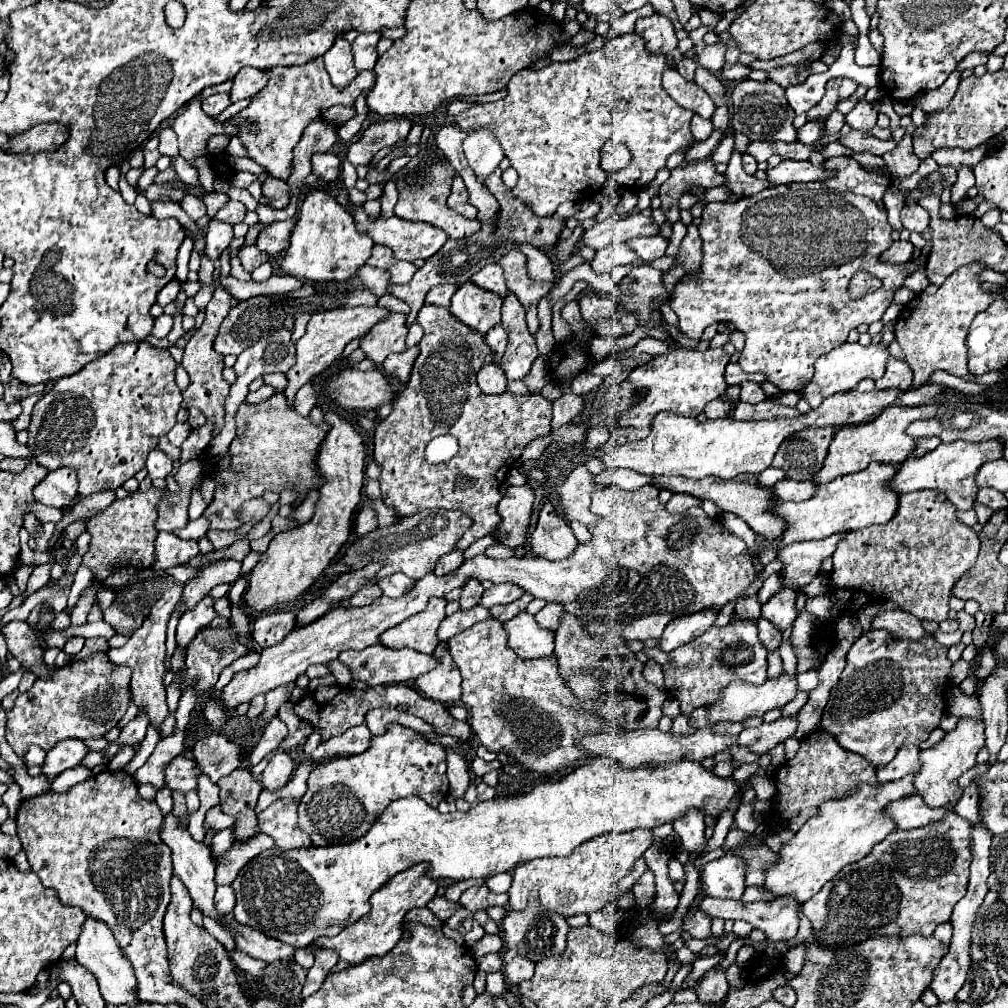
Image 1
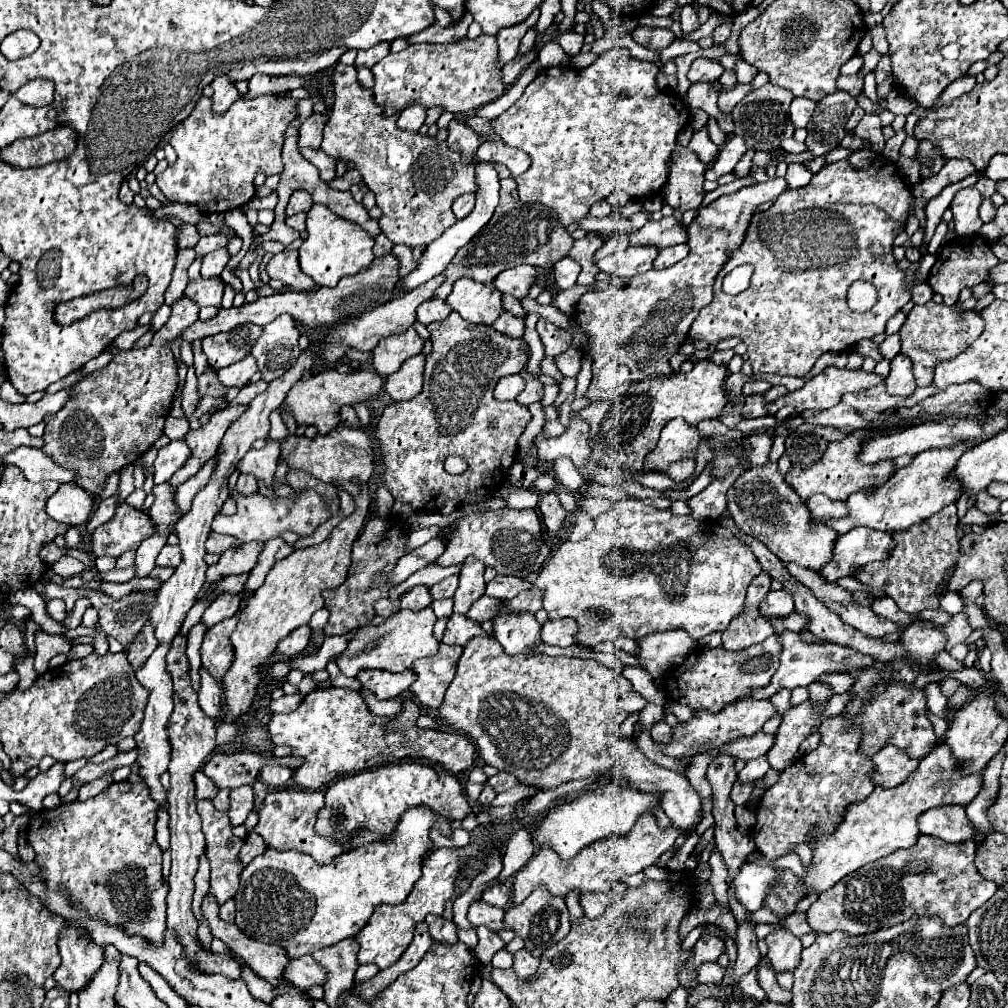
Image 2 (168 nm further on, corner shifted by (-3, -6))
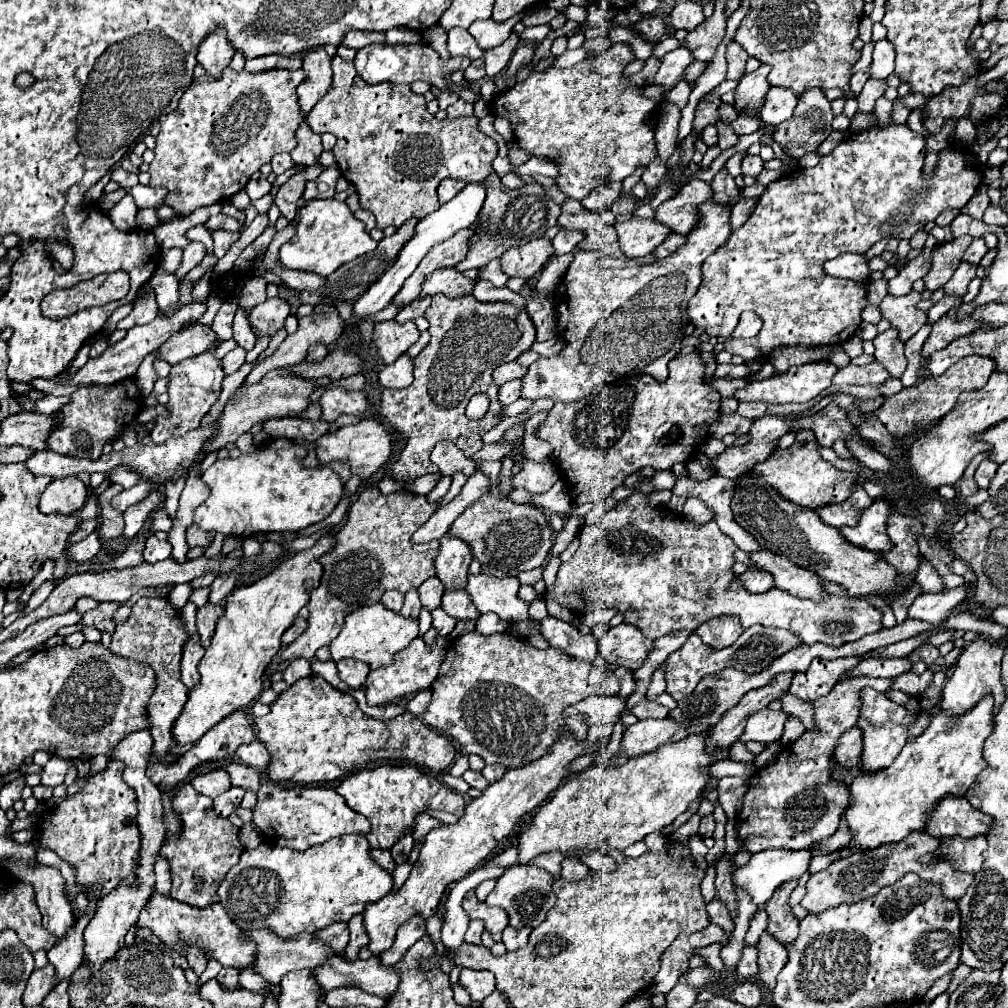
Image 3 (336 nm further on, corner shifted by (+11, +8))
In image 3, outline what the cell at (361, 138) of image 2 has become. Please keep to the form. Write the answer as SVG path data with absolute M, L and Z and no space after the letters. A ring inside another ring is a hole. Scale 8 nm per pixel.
M334 56L332 58L332 72L334 72L334 76L332 76L332 86L330 86L330 90L326 92L326 96L324 98L320 98L318 100L318 104L310 110L310 114L306 116L306 124L312 128L312 132L316 132L316 134L322 134L322 132L332 132L334 136L336 136L336 146L332 148L332 152L334 152L334 156L336 156L336 162L338 162L338 166L340 166L340 172L342 172L342 176L348 180L348 182L352 182L354 186L356 186L356 192L358 192L358 196L360 196L360 208L362 210L370 210L374 216L376 216L376 228L386 228L386 226L394 226L394 228L398 228L398 226L402 226L404 222L408 222L408 220L412 220L412 218L416 218L416 220L422 220L426 214L430 214L430 212L434 212L438 206L440 206L440 202L438 202L438 196L436 196L436 188L438 188L438 184L444 180L444 178L458 178L458 180L464 180L464 182L482 182L490 172L492 172L492 160L496 158L496 154L498 154L498 146L496 146L496 142L490 138L490 136L486 136L486 134L482 134L480 130L478 130L478 118L476 116L468 116L468 118L456 118L456 120L438 120L438 118L434 118L428 110L426 110L426 98L424 96L420 96L420 94L414 94L412 92L412 88L408 86L408 84L366 84L360 76L358 76L358 72L356 72L356 68L354 68L354 62L346 62L346 60L342 60L340 56Z

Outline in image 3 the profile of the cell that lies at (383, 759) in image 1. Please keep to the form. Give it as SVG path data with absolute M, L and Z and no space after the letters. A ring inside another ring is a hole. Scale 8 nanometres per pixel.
M402 764L402 766L378 766L378 768L364 768L354 772L352 776L340 780L334 788L340 796L344 796L346 804L364 814L370 822L370 832L366 834L368 842L372 848L380 848L380 850L390 850L392 844L406 832L412 830L414 826L414 816L418 812L428 810L444 810L444 812L452 812L456 816L464 814L466 808L466 800L462 796L462 804L460 804L460 794L454 792L452 788L448 788L446 784L438 782L436 776L432 776L430 772L422 770L420 766L412 766L412 764Z

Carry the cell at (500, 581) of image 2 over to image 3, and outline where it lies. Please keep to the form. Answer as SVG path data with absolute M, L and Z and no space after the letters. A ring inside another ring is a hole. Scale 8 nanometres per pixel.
M543 567L522 571L518 574L517 578L522 584L534 586L539 580L543 578Z

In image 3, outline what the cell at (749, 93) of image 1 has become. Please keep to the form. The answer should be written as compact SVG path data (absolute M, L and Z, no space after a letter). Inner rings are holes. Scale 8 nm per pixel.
M760 66L750 74L744 74L734 90L734 108L738 114L760 114L760 108L764 104L764 96L770 90L770 84L766 80L770 68L768 66Z

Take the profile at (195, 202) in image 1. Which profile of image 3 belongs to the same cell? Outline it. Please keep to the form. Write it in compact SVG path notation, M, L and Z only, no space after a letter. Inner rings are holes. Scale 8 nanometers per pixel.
M134 186L128 188L128 192L134 196L138 208L158 208L164 204L164 188L152 188L152 186Z

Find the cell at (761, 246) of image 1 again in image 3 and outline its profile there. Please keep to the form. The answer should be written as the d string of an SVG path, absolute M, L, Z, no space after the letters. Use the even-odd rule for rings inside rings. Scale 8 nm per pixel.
M890 122L888 128L876 124L860 134L852 134L828 156L806 170L798 168L770 186L760 196L750 218L732 232L728 244L704 260L702 284L688 302L690 324L708 336L722 336L730 354L742 356L746 362L768 358L780 346L828 346L844 344L862 324L862 310L868 306L870 282L834 278L824 272L824 262L846 252L866 252L884 236L910 238L928 220L936 220L946 208L960 210L982 184L982 176L970 166L966 154L958 148L944 148L932 180L922 180L924 136L912 132L906 124ZM744 310L756 312L764 326L754 338L734 338L732 332Z

